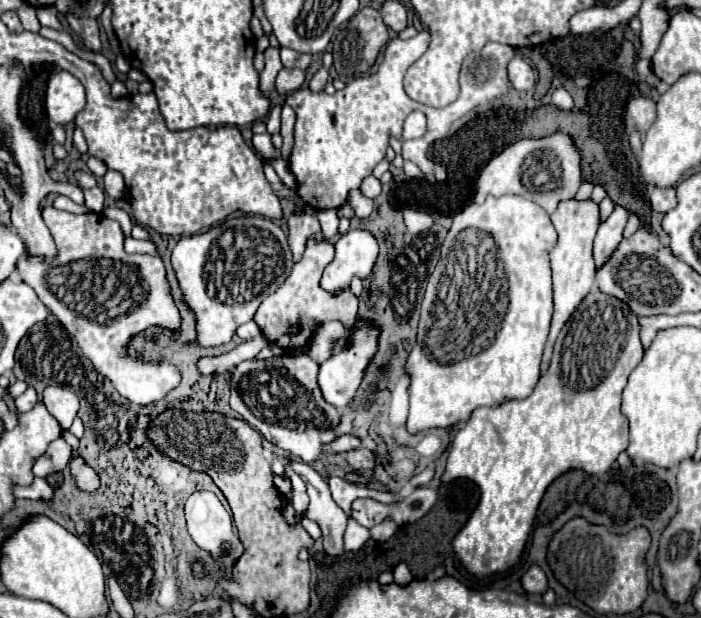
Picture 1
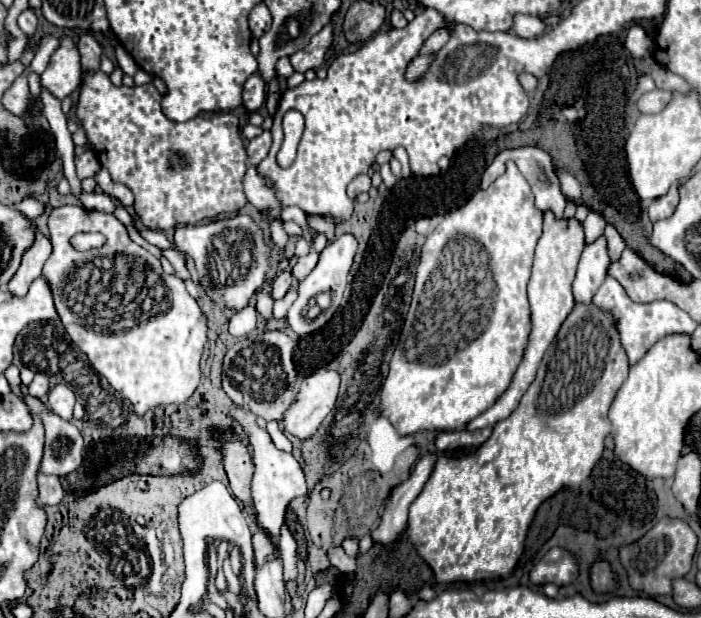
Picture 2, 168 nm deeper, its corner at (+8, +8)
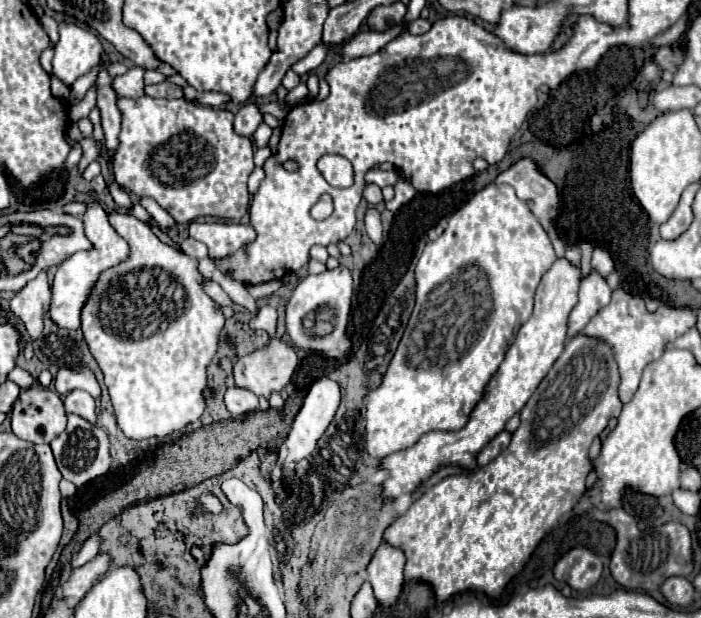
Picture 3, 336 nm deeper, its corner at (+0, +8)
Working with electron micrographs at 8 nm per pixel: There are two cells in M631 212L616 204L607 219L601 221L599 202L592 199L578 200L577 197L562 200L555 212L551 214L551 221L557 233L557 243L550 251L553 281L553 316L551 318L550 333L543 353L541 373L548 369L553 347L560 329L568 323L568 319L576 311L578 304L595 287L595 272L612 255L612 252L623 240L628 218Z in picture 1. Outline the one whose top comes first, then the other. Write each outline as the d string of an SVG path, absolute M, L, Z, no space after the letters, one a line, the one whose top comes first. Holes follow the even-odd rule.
M577 197L562 200L555 212L551 214L551 221L557 233L557 243L550 251L553 281L553 316L551 318L550 333L543 353L541 373L548 369L553 347L560 329L568 323L568 319L576 311L578 304L595 287L595 272L597 266L593 259L593 242L601 223L599 202L592 199L578 200Z
M616 204L608 218L601 221L593 242L593 259L597 268L608 260L623 240L623 233L630 216L630 211Z

